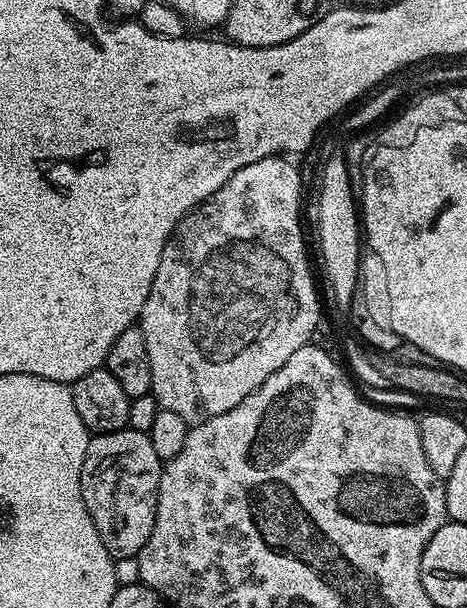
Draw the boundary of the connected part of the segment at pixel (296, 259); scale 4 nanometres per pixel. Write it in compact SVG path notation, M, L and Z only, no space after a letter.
M273 156L254 160L254 164L246 164L246 168L238 168L218 192L214 192L209 198L193 208L168 238L166 248L162 248L162 260L158 260L158 273L154 276L154 284L150 284L150 296L146 296L146 304L142 304L142 312L138 319L138 325L142 336L146 339L146 353L150 355L150 376L152 377L151 393L156 397L156 403L161 410L175 412L182 416L189 424L205 422L214 416L222 416L222 412L230 412L230 408L238 408L250 392L254 392L298 348L309 345L312 340L314 328L322 320L320 314L320 298L316 295L316 282L312 279L312 266L310 255L304 244L304 227L302 225L302 213L300 214L300 166L295 161L284 156Z

